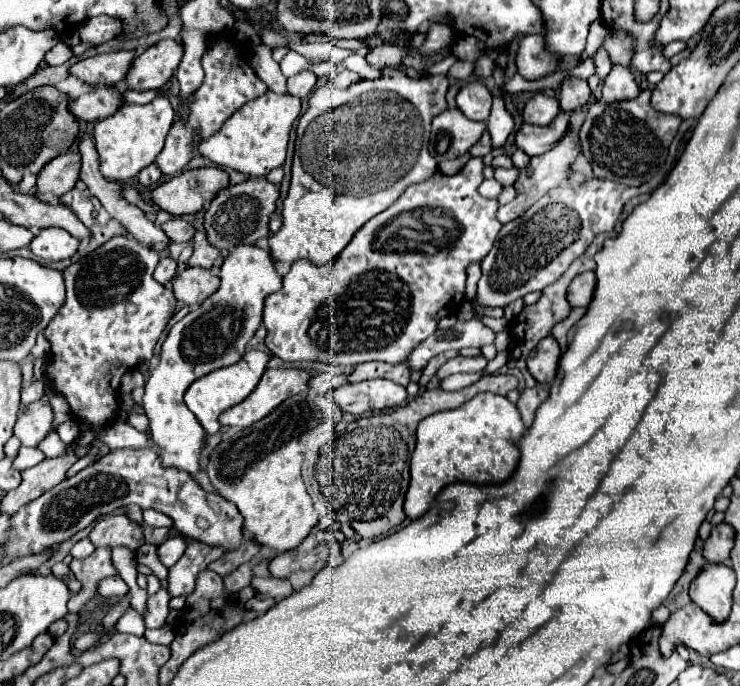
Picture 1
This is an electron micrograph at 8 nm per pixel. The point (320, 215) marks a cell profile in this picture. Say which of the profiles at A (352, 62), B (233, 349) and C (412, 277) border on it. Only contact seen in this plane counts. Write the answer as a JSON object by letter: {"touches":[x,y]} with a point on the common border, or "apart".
{"A":{"touches":[372,79]},"B":{"touches":[270,255]},"C":{"touches":[361,226]}}

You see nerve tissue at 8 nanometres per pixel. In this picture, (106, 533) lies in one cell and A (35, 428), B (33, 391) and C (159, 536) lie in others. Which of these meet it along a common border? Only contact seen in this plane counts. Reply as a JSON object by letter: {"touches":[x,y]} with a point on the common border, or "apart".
{"A":"apart","B":"apart","C":{"touches":[141,531]}}

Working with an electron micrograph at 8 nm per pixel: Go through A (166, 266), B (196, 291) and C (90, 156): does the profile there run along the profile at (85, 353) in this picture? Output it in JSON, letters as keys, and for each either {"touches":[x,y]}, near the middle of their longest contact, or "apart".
{"A":{"touches":[155,270]},"B":{"touches":[174,294]},"C":{"touches":[143,242]}}

